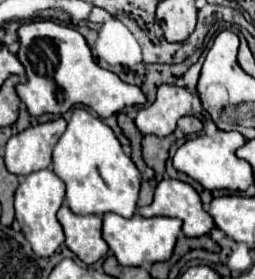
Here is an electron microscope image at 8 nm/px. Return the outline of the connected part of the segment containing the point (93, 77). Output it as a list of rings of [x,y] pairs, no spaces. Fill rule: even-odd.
[[[37,20],[21,24],[17,34],[21,44],[17,58],[27,72],[27,82],[17,86],[17,94],[31,116],[63,114],[75,104],[85,104],[101,118],[109,118],[127,106],[145,104],[141,88],[121,82],[117,74],[93,62],[91,48],[75,28],[53,20]]]

